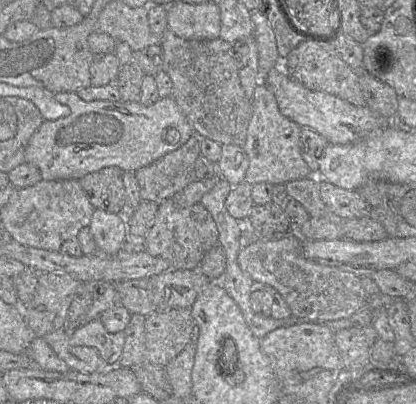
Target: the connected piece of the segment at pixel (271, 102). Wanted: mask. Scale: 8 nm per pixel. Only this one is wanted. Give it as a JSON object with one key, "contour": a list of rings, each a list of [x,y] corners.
{"contour":[[[260,81],[254,89],[252,115],[243,145],[249,158],[245,181],[252,185],[261,182],[274,185],[313,176],[301,155],[301,129],[300,125],[280,112],[274,93],[263,81]]]}

